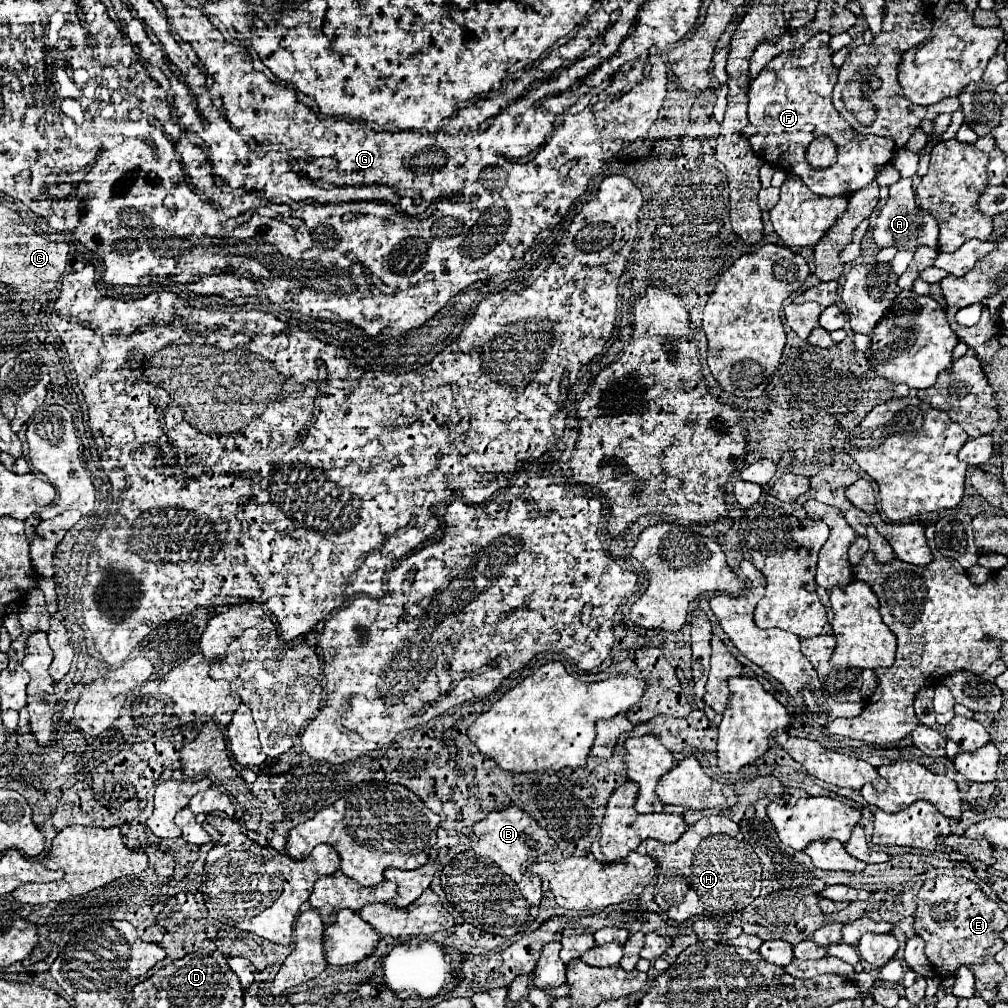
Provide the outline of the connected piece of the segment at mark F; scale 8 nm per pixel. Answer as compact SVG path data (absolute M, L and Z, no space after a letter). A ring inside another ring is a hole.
M820 32L816 36L812 36L800 50L792 50L792 52L782 52L776 58L772 58L766 68L760 72L758 78L752 80L750 84L750 106L748 106L748 118L750 124L754 124L758 128L758 134L754 134L750 138L752 150L770 166L774 168L782 168L786 172L792 172L796 176L800 176L804 180L804 184L818 196L850 196L860 188L866 188L872 180L874 180L874 168L880 164L886 164L894 158L896 154L896 144L894 140L888 137L876 135L864 135L856 132L852 126L846 124L846 120L842 118L842 114L834 108L832 104L832 88L836 86L836 76L838 76L838 68L832 64L832 50L828 46L830 36L826 32ZM820 136L828 136L834 140L836 144L836 162L828 168L812 168L806 162L806 150L810 146L810 142L814 138Z

